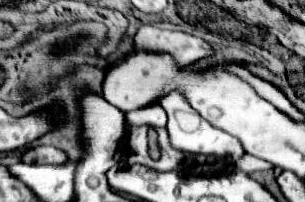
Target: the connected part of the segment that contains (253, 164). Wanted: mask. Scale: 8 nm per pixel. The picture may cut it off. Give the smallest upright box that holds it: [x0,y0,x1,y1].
[235,153,273,173]

